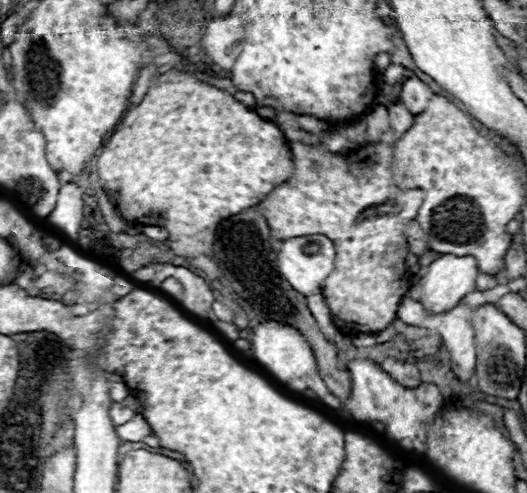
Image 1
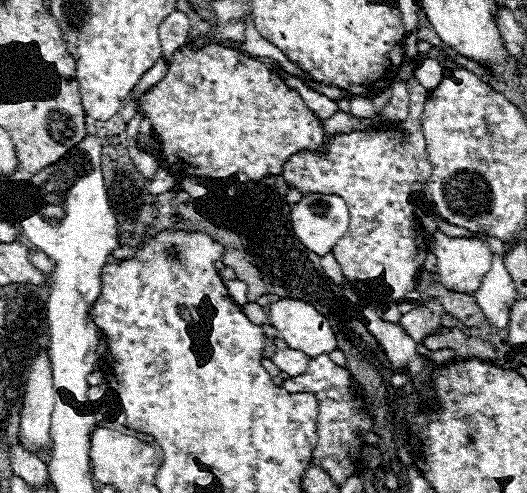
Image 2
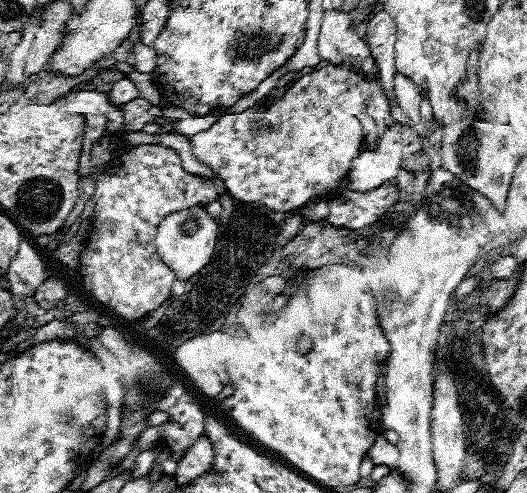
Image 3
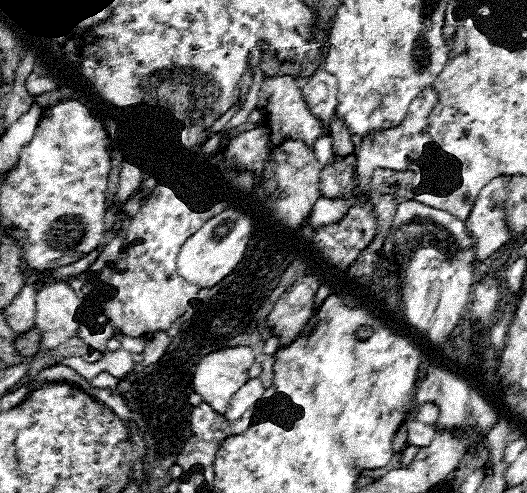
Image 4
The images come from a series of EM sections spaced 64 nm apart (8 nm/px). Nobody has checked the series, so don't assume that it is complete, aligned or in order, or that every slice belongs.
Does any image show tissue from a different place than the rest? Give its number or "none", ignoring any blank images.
none

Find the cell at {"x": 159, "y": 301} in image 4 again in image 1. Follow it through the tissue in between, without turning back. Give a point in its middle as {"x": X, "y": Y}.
{"x": 352, "y": 199}

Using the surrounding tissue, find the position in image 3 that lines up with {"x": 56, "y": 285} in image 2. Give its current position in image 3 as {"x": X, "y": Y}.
{"x": 430, "y": 317}

